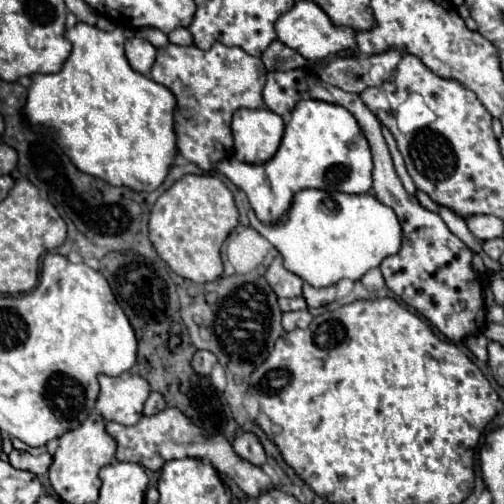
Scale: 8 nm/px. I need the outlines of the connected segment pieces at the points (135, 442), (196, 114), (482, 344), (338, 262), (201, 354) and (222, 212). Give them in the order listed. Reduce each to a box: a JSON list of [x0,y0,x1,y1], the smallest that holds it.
[[106,409,276,499],[150,43,266,173],[466,333,488,363],[248,189,402,287],[192,351,218,375],[150,175,238,283]]

